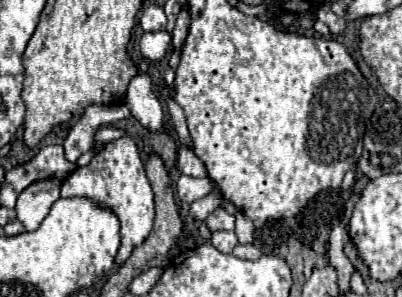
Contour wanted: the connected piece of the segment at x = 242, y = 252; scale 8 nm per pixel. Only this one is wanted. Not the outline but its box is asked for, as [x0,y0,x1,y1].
[234,244,262,260]

